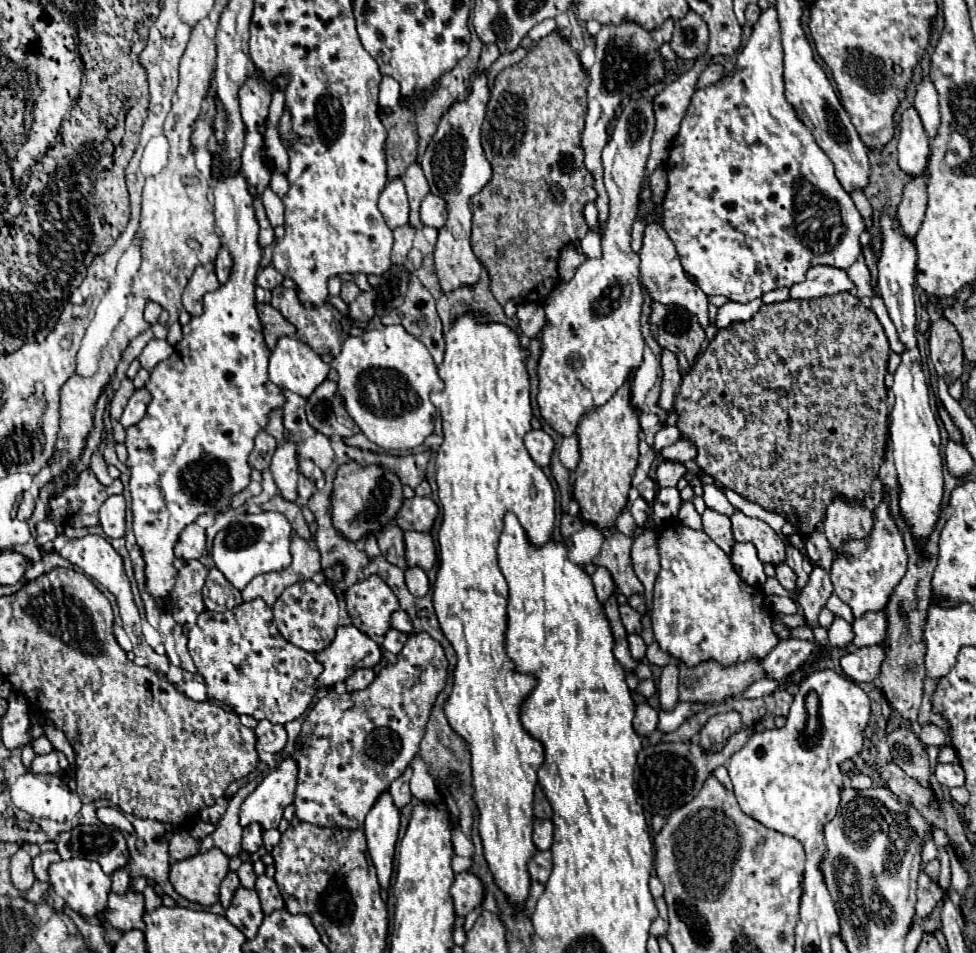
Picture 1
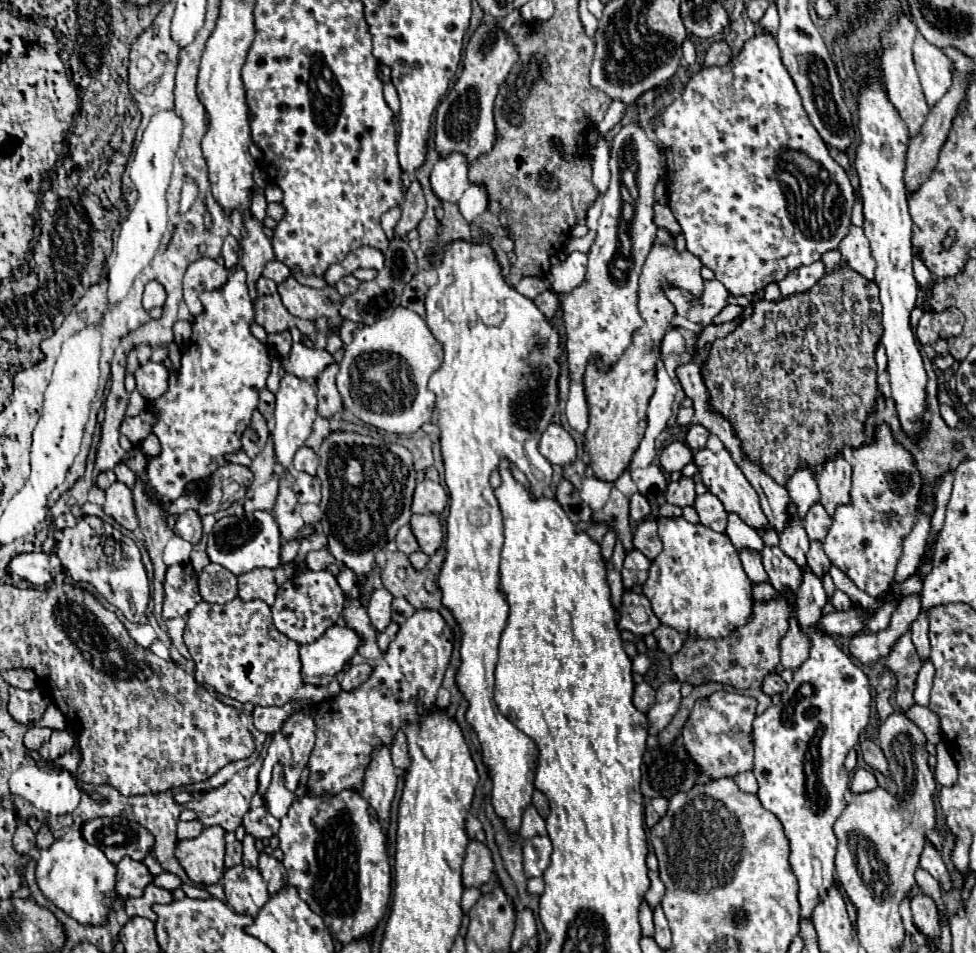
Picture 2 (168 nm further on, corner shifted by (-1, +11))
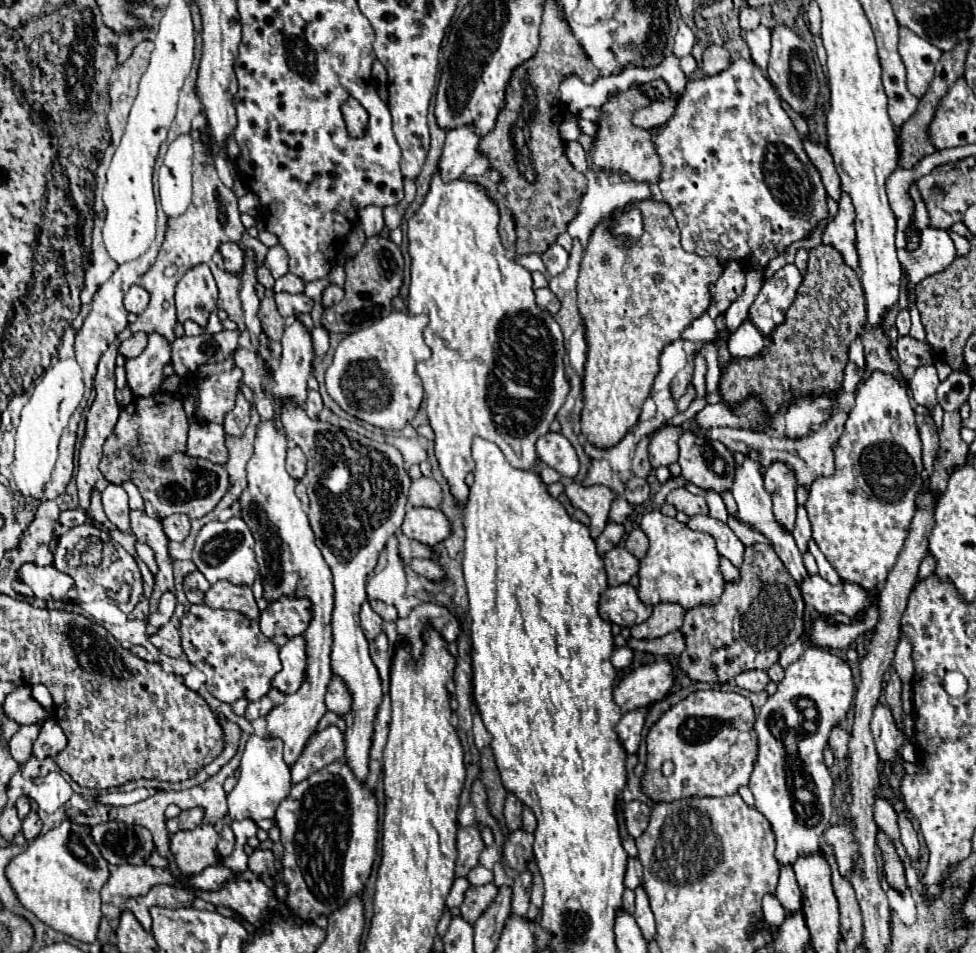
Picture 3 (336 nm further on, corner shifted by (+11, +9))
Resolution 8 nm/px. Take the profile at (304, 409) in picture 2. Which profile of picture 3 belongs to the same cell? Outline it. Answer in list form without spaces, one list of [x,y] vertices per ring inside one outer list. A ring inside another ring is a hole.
[[[300,320],[284,330],[282,360],[272,372],[270,394],[274,398],[292,398],[298,404],[306,402],[306,382],[312,374],[312,336]]]

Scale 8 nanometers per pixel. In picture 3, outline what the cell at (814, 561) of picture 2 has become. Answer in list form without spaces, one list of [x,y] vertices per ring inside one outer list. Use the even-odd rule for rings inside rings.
[[[798,506],[798,510],[796,510],[796,524],[794,524],[792,536],[796,538],[796,544],[798,544],[800,552],[806,552],[808,540],[812,538],[812,528],[810,528],[810,520],[808,520],[808,514],[806,514],[804,506]]]

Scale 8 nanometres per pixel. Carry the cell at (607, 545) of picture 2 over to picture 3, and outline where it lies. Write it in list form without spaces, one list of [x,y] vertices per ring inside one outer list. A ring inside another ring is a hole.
[[[574,480],[566,484],[566,494],[570,496],[576,508],[584,510],[590,516],[590,534],[592,538],[598,538],[604,526],[608,524],[608,510],[616,494],[608,486],[602,484],[584,486]]]

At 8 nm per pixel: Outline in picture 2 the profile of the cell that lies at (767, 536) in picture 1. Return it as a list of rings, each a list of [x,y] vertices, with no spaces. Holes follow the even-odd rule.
[[[702,448],[696,452],[694,456],[694,464],[700,468],[702,472],[702,482],[704,486],[720,498],[720,502],[724,504],[726,512],[734,512],[740,516],[740,520],[744,520],[748,526],[752,526],[754,530],[766,530],[768,528],[768,520],[760,508],[760,500],[758,494],[754,492],[754,488],[750,486],[750,482],[746,480],[746,476],[742,474],[742,470],[736,466],[736,462],[732,460],[730,452],[720,450],[720,452],[712,452],[708,448]]]

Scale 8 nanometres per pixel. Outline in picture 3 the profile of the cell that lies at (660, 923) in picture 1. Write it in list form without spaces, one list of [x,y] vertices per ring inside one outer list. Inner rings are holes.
[[[628,856],[628,862],[626,862],[626,876],[624,876],[624,884],[626,888],[636,888],[642,884],[642,864],[638,858],[632,858]]]

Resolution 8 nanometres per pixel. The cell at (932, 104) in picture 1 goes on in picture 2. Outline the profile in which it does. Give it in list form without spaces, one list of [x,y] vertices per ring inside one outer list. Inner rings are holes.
[[[922,34],[916,36],[912,52],[926,104],[932,108],[950,90],[950,80],[952,80],[950,62],[942,54],[942,50],[926,42]]]

